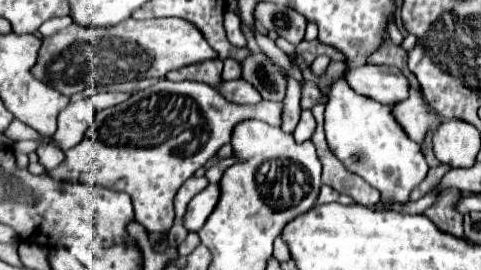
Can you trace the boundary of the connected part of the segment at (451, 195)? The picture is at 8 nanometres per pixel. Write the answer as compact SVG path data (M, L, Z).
M450 188L450 190L444 190L438 200L434 202L434 206L430 206L426 210L426 216L444 232L450 232L450 234L458 234L458 236L464 236L462 232L462 214L458 214L458 210L454 208L456 202L460 202L462 194L456 190L456 188Z

